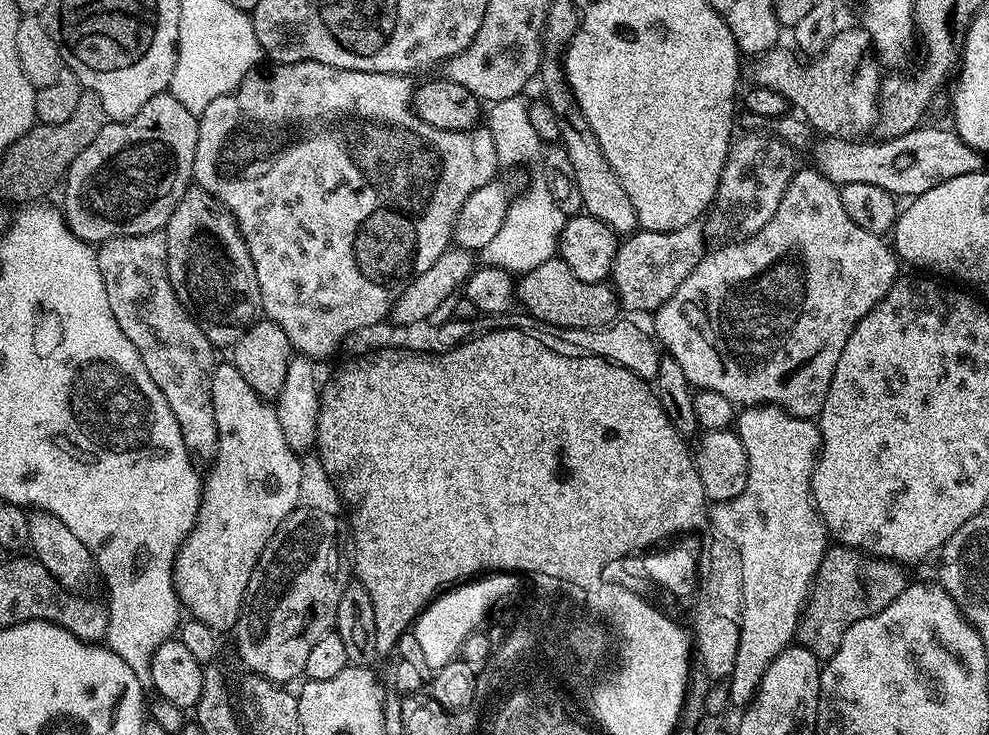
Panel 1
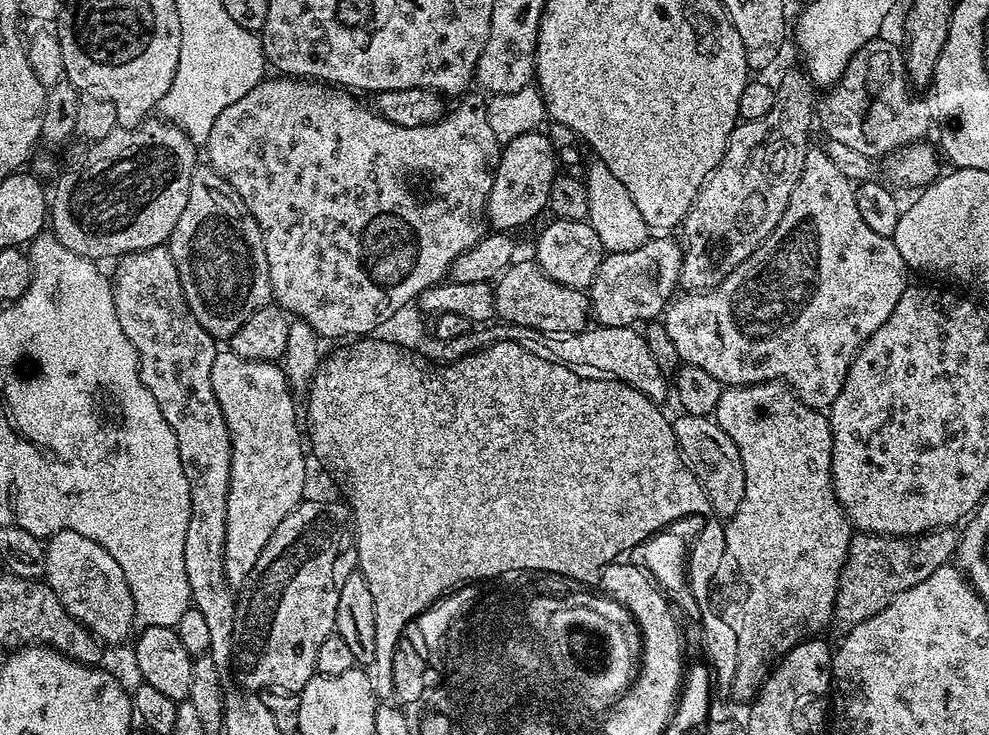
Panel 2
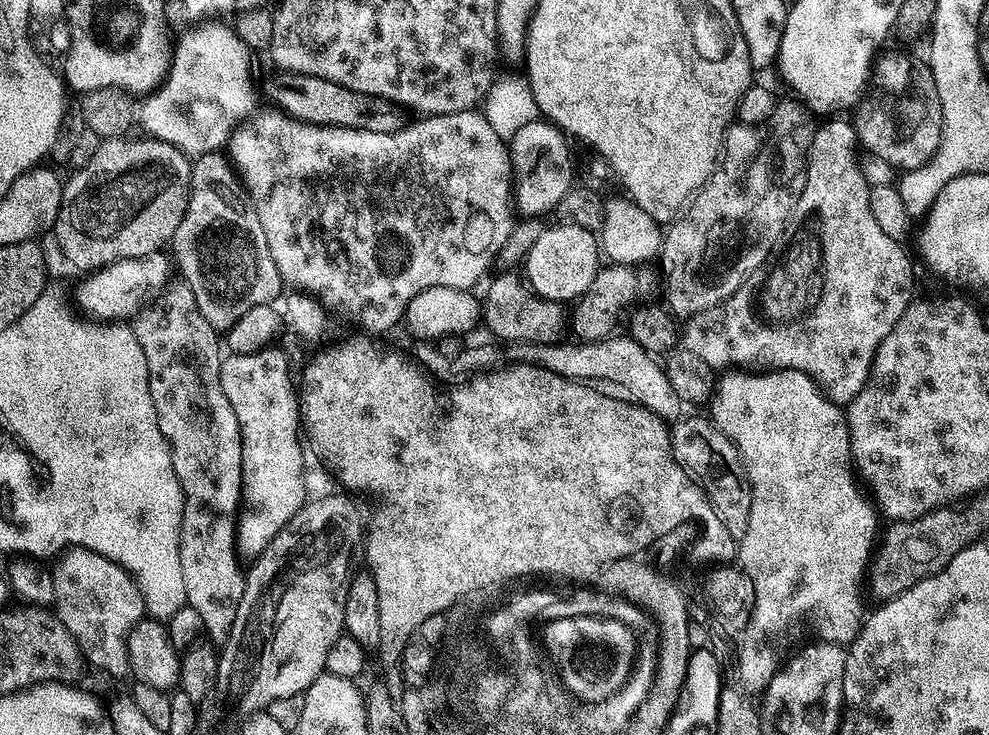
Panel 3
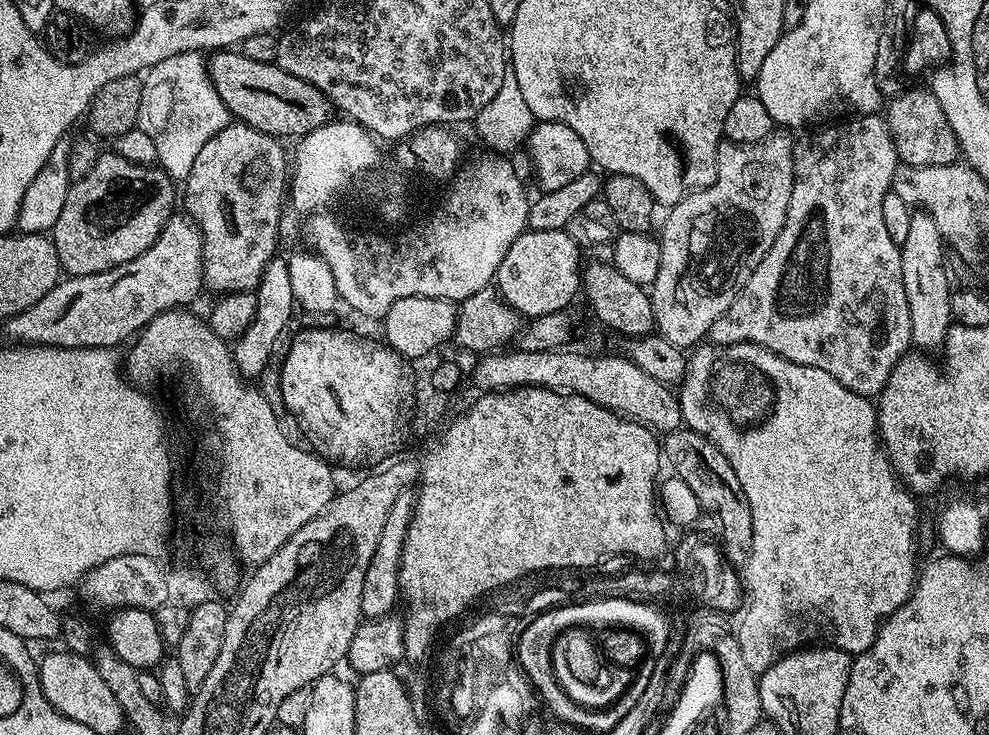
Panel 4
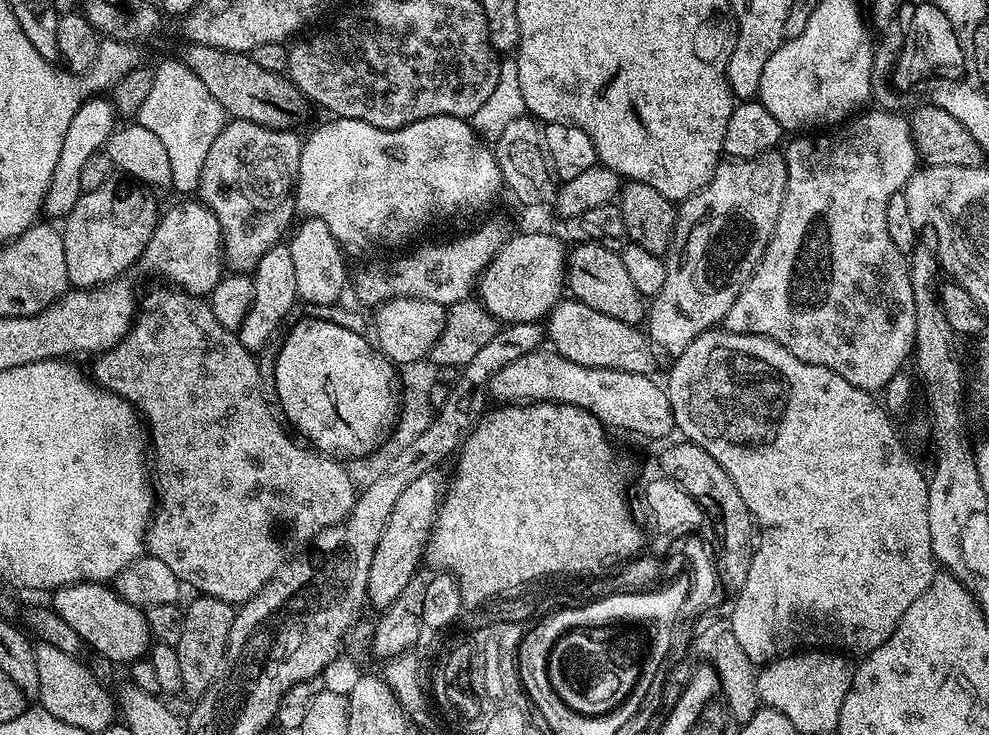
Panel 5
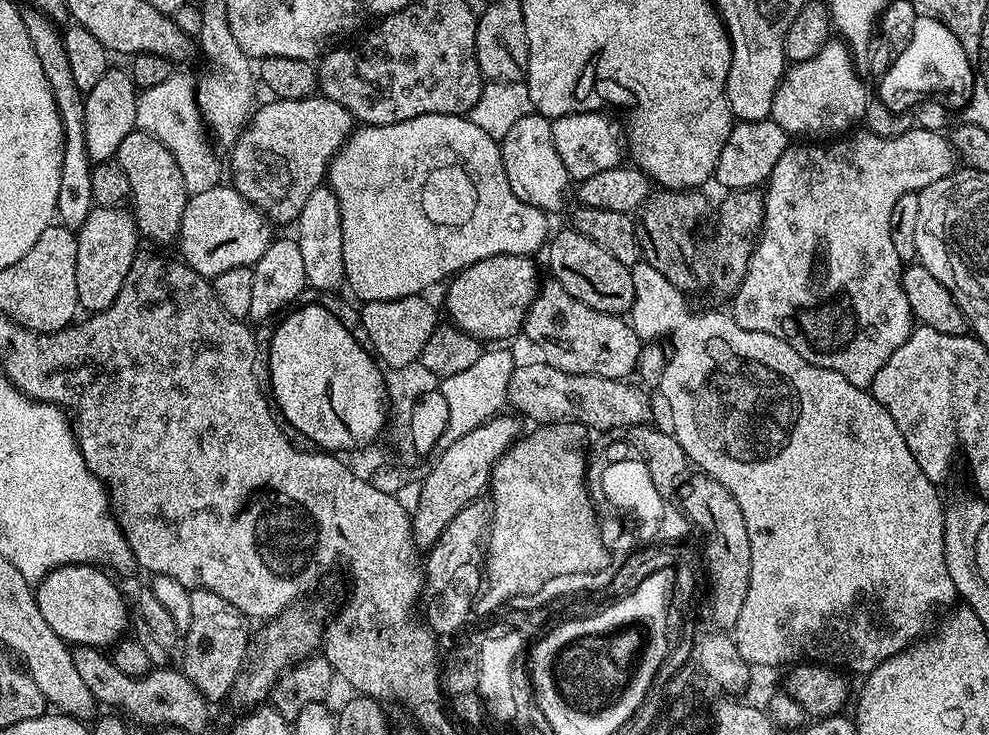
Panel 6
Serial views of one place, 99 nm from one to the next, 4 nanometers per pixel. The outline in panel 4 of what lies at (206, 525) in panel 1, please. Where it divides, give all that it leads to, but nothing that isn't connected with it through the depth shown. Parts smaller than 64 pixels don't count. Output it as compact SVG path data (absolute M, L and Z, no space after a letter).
M273 258L266 266L260 284L254 291L256 294L254 322L241 334L240 339L235 341L233 349L236 368L246 378L256 378L252 376L263 374L264 367L267 366L268 359L271 358L272 351L275 350L276 343L280 340L280 335L287 330L288 323L292 320L292 308L297 307L293 287L290 286L290 270L287 259Z

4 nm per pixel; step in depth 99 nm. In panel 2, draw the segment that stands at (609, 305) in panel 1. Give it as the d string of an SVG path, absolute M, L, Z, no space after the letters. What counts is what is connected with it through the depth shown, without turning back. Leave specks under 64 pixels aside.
M531 259L509 264L494 284L496 316L503 323L526 327L549 334L582 332L590 324L590 301L587 291L554 282Z

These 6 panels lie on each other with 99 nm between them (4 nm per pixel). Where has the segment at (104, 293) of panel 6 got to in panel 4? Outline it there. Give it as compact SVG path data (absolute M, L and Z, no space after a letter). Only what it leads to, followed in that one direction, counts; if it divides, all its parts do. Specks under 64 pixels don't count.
M113 150L107 152L105 156L104 153L97 155L92 169L81 180L73 183L72 189L66 194L66 206L62 206L62 214L58 214L58 222L54 222L50 233L58 250L60 267L69 277L98 274L102 270L122 266L138 258L138 254L150 250L160 229L173 215L175 208L172 207L178 204L177 185L163 168L135 164Z

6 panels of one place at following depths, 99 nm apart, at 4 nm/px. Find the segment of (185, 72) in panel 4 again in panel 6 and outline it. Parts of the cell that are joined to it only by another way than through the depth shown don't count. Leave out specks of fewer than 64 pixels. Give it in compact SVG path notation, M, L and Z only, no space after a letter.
M173 74L166 78L166 82L158 82L158 86L143 89L136 101L136 126L149 132L170 150L182 170L189 193L210 190L215 184L221 183L220 164L212 153L213 145L206 135L206 125L198 110L196 80L193 77Z

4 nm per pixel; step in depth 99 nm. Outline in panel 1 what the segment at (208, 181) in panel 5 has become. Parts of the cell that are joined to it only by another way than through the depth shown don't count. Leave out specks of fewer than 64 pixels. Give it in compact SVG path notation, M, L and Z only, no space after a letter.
M189 186L182 202L174 206L174 214L170 214L166 229L168 237L168 277L174 286L174 294L178 302L198 322L202 334L217 349L231 349L232 345L242 338L247 328L255 324L260 307L260 291L258 290L258 274L254 274L254 258L250 258L250 250L242 238L236 225L236 219L228 213L228 207L218 202L206 190L198 186Z

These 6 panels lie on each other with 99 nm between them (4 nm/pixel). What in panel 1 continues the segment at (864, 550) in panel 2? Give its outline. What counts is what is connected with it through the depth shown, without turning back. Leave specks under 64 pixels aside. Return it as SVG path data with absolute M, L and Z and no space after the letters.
M829 547L818 566L816 579L812 581L808 602L804 605L804 612L800 615L800 624L796 627L796 640L803 647L809 648L821 662L826 662L836 653L838 646L842 646L842 638L846 630L854 626L854 622L862 622L862 618L870 618L886 610L886 606L890 606L890 602L894 602L894 598L902 594L902 590L910 583L910 577L904 572L907 571L901 565L893 564L890 560L881 560L879 556L870 556L859 548Z

